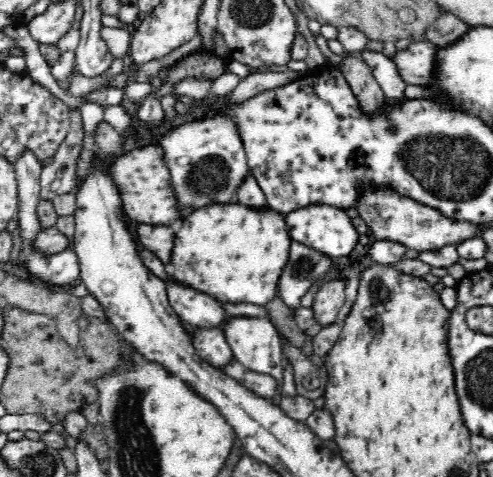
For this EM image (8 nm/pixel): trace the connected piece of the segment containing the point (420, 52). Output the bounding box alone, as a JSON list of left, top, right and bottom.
[390,40,437,84]

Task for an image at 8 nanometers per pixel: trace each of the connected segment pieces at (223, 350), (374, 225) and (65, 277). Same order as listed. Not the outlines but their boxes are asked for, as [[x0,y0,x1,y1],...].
[[194,329,235,367],[355,182,476,251],[26,249,79,286]]

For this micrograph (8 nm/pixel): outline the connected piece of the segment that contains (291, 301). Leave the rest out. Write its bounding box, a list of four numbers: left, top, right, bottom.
[277,238,335,310]

